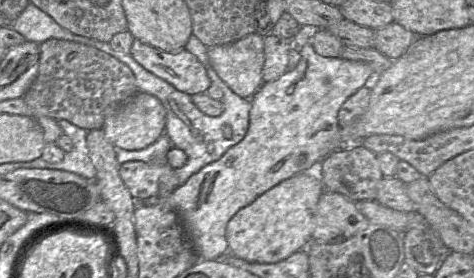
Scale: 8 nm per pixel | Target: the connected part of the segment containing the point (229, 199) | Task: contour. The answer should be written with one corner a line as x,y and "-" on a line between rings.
311,42
302,47
300,56
293,70
286,71
274,81
263,83
250,98
249,127
245,137
219,160
192,175
169,196
169,203
180,218
184,236
202,260
217,260
229,251
225,235
227,223
240,209
280,182
302,172
314,171
324,158
342,148
338,111
351,95
373,81
374,71
369,64
361,61
323,57
316,53

